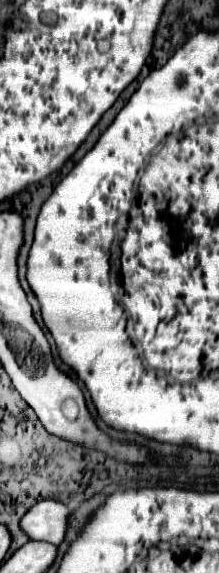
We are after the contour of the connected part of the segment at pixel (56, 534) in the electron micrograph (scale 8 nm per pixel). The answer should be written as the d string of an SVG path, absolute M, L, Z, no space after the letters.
M41 500L33 508L25 512L19 520L21 530L29 536L29 540L49 542L59 546L65 536L69 508L57 500Z

